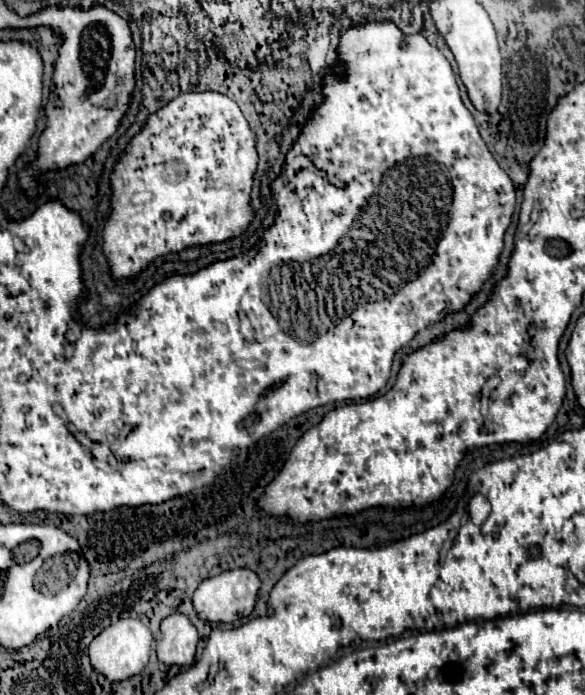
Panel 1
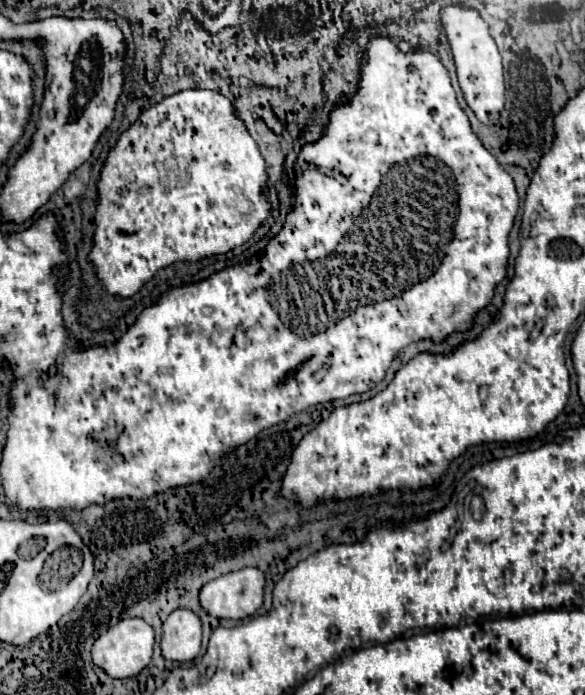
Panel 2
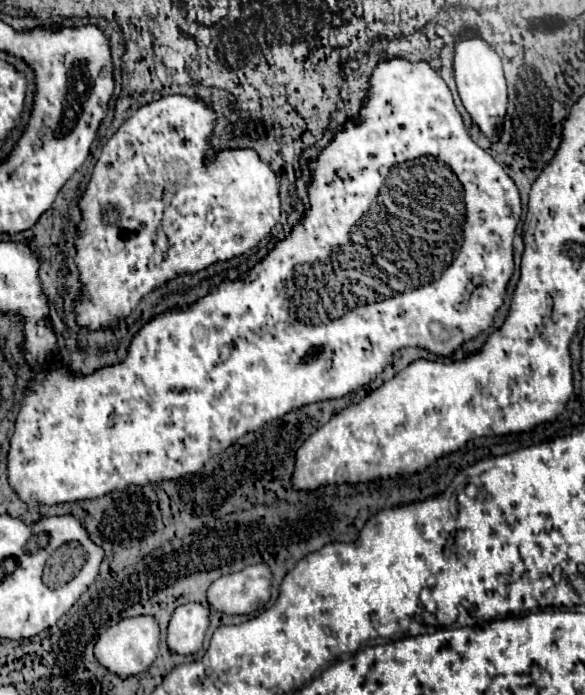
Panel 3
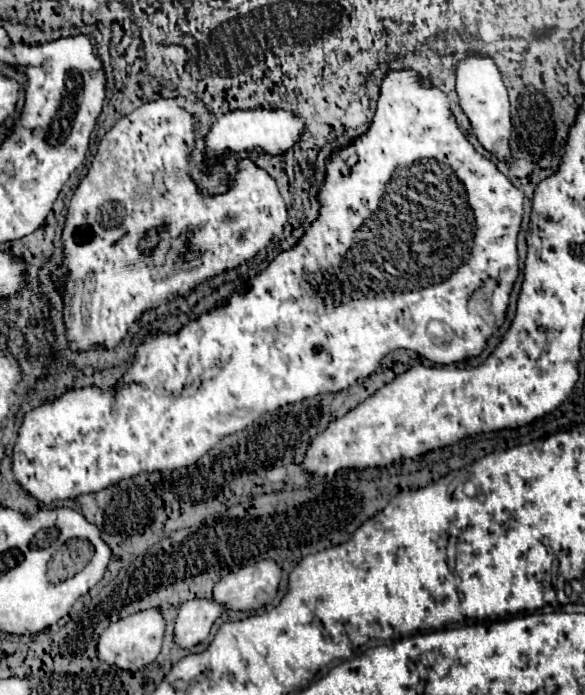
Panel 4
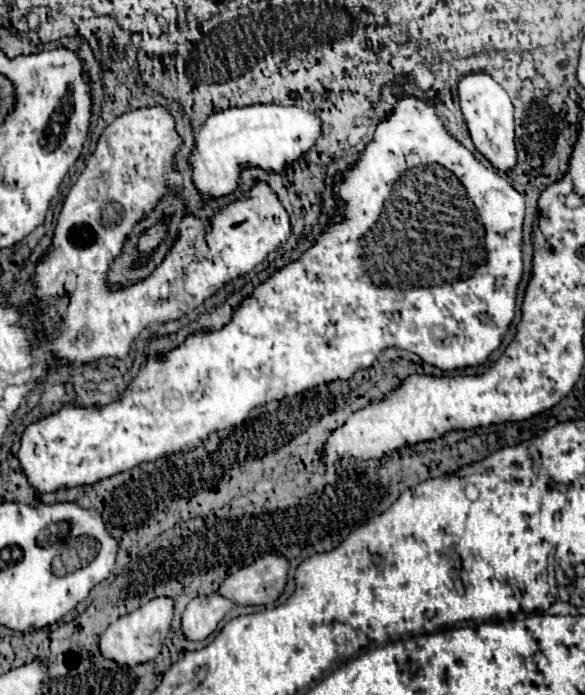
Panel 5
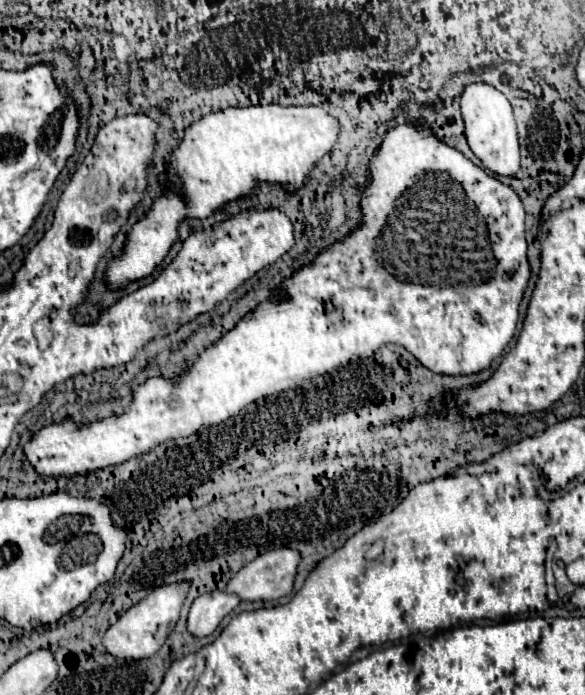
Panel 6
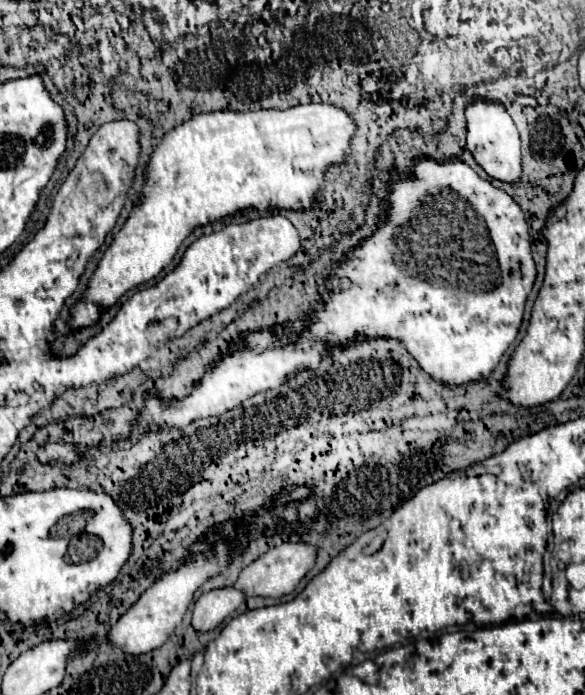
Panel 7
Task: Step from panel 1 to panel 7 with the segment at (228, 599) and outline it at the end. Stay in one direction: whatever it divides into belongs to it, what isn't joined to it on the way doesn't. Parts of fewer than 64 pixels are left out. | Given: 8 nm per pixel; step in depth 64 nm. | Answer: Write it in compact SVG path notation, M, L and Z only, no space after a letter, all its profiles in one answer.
M282 544L278 548L268 550L264 556L254 560L250 566L246 566L238 580L234 582L234 588L240 588L246 596L264 596L264 598L280 598L290 592L294 592L296 584L302 580L302 576L312 568L316 560L316 548L308 544Z

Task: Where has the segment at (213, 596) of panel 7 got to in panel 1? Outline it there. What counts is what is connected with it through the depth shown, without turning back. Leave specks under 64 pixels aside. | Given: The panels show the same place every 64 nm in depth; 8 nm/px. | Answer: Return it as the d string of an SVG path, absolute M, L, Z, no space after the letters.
M172 614L160 624L160 638L156 640L156 656L168 666L190 666L198 646L198 632L182 614Z

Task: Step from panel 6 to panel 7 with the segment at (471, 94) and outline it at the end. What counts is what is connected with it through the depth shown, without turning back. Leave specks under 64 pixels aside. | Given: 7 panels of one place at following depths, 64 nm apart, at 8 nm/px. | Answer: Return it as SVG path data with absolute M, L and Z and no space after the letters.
M476 96L466 106L466 126L468 126L468 150L476 162L486 170L488 176L502 182L518 182L522 174L520 166L520 138L512 116L502 102Z

